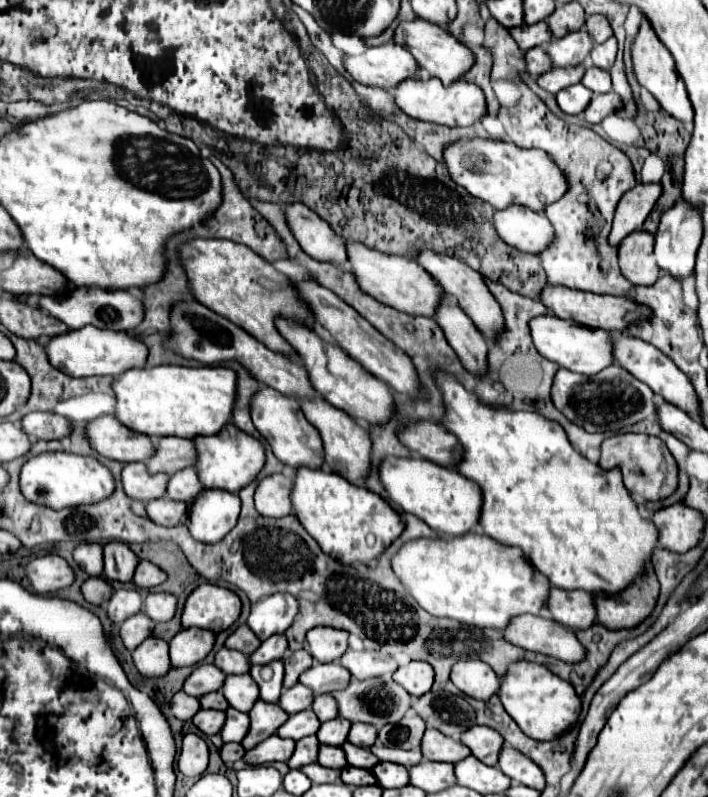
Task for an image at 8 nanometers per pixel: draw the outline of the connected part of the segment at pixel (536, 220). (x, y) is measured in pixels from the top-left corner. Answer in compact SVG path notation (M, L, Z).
M507 206L505 210L495 210L493 230L509 246L531 254L539 254L553 240L553 226L549 220L539 212L525 210L523 206Z

